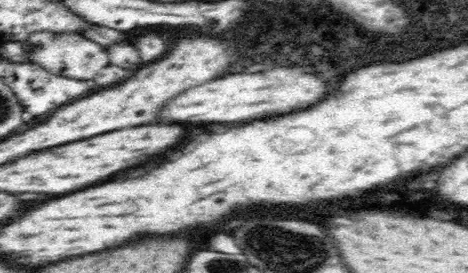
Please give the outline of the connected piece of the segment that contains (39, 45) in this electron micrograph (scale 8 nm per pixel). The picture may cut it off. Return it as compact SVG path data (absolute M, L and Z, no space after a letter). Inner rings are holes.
M36 32L36 34L27 35L28 40L22 42L22 47L26 48L28 59L42 68L56 72L60 76L72 76L78 80L92 80L98 70L110 64L108 54L102 46L98 46L92 40L86 40L78 34L48 34L48 32ZM48 64L48 66L44 66ZM88 72L88 74L86 74Z

